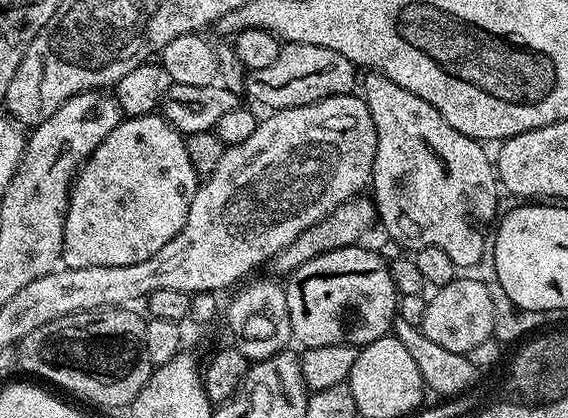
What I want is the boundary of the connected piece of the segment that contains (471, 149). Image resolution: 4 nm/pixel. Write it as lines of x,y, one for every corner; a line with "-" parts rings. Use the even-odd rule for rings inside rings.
369,70
365,75
368,76
365,79
363,76
362,79
362,98
370,109
370,117
374,117
374,129
378,133
378,149
370,184
378,223
384,226
385,233
400,249
412,247
413,252
424,247
442,249
442,253
454,261
457,269
475,268
482,257
482,249
486,246
484,231
479,223
491,224
497,218
498,176
493,160
490,155
488,159
484,152
485,144
469,135
458,133
458,129
450,126
442,113
434,109
434,105
410,93
410,89
402,89
402,85
390,81
390,77
382,72

